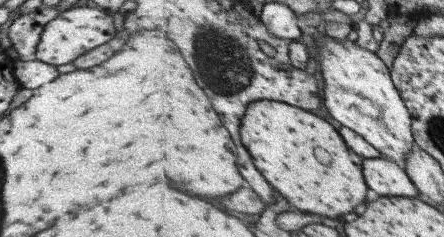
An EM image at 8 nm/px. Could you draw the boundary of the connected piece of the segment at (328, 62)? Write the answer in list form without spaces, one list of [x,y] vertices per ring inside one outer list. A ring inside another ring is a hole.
[[[325,35],[318,45],[319,61],[327,83],[325,103],[331,115],[361,133],[385,156],[407,167],[407,156],[418,142],[414,134],[414,116],[394,81],[392,69],[378,52],[348,38],[341,40]]]

